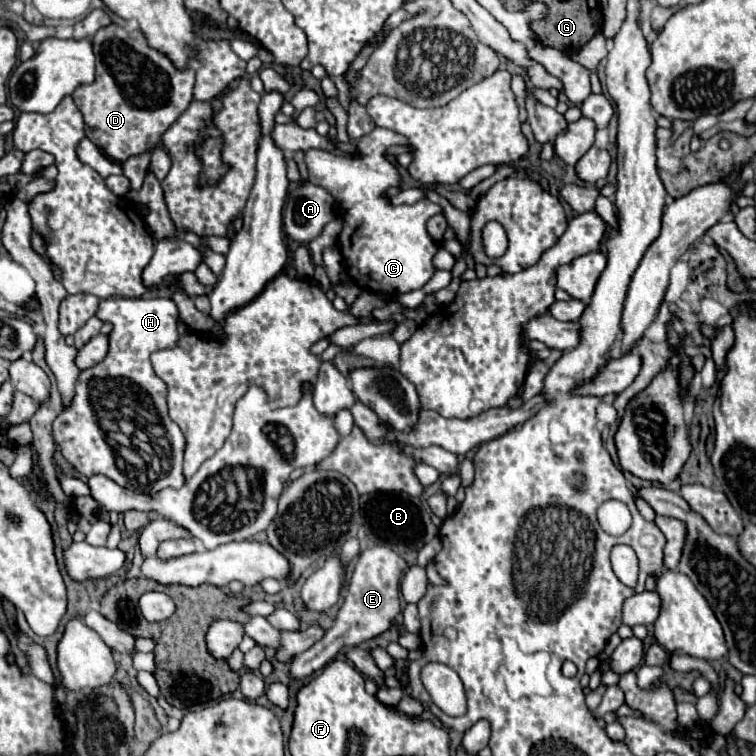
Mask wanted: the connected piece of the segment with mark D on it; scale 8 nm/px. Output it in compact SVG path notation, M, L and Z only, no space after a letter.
M114 24L100 28L92 36L96 56L96 78L92 84L72 92L84 116L86 136L116 162L154 148L164 130L190 106L194 88L194 68L176 68L168 56L154 52L140 30L126 32Z

